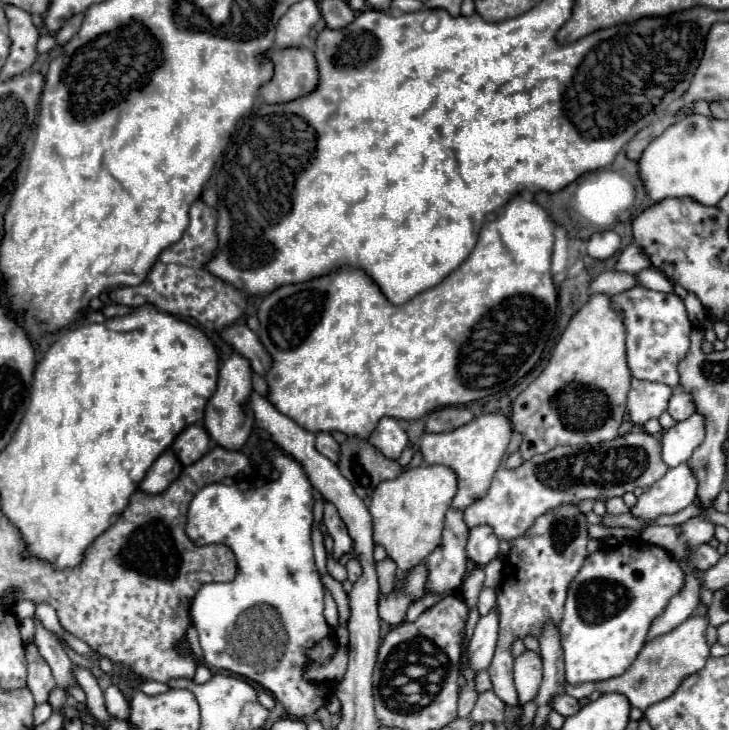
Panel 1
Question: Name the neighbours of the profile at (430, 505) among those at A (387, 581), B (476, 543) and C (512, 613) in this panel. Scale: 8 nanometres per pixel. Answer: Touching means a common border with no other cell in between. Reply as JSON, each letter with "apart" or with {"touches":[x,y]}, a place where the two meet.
{"A":{"touches":[394,563]},"B":"apart","C":"apart"}

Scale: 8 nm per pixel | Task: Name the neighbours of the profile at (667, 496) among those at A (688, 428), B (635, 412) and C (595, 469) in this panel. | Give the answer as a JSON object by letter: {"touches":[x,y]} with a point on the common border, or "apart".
{"A":{"touches":[678,465]},"B":"apart","C":{"touches":[657,479]}}

